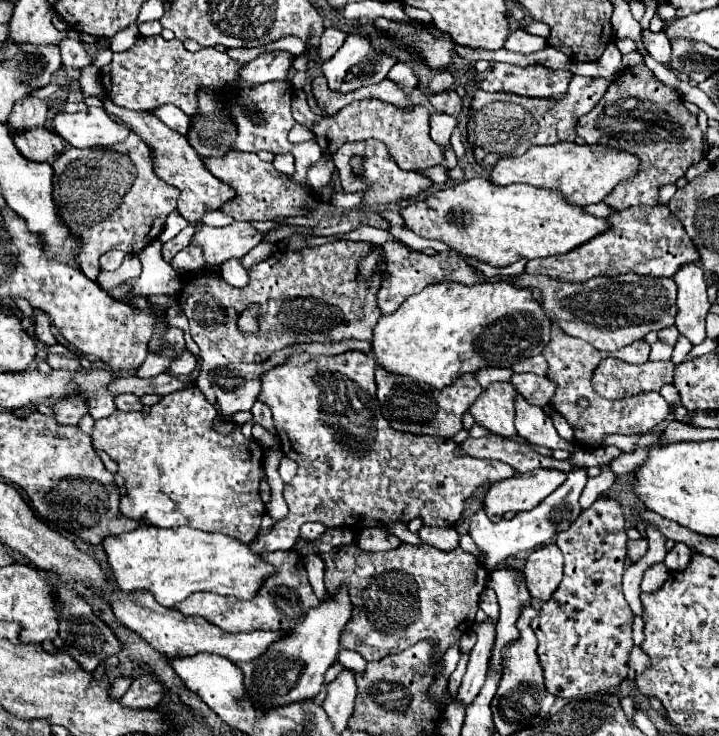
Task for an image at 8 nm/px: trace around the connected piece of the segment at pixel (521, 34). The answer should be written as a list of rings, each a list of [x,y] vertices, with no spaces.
[[[514,30],[508,40],[504,42],[504,48],[506,50],[512,50],[512,52],[520,52],[520,54],[530,54],[530,52],[538,52],[546,46],[544,38],[528,34],[524,30]]]

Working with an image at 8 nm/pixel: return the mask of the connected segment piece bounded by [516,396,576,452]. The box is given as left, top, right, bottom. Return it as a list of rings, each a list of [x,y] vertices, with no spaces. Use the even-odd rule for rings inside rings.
[[[516,396],[516,430],[518,436],[528,440],[534,446],[546,446],[550,450],[576,450],[574,442],[562,440],[556,432],[554,426],[550,424],[550,416],[532,404],[526,404],[522,396]]]

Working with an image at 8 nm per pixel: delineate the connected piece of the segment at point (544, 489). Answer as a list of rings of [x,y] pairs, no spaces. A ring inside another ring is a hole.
[[[538,468],[532,472],[524,472],[524,474],[516,474],[510,480],[502,480],[490,486],[488,494],[486,494],[486,502],[484,502],[484,510],[488,514],[488,518],[492,522],[498,522],[500,516],[504,512],[524,512],[530,510],[534,506],[538,506],[550,492],[554,492],[554,488],[558,488],[562,482],[566,480],[566,472],[562,470],[552,470],[552,468]]]

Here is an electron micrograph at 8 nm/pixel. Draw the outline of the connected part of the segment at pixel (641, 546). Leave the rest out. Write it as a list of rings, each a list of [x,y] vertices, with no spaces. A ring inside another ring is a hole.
[[[646,538],[636,540],[636,542],[628,540],[628,556],[632,558],[632,562],[640,560],[640,558],[646,554],[646,550],[648,550],[648,540],[646,540]]]

